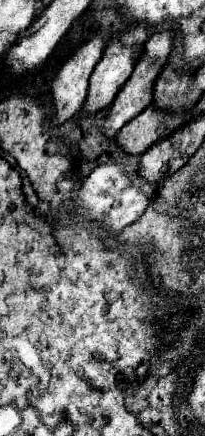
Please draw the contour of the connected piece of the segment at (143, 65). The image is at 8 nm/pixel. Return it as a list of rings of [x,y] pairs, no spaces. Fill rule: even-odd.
[[[168,30],[168,32],[158,32],[158,34],[152,34],[144,46],[144,54],[142,58],[138,60],[132,76],[128,78],[128,82],[122,86],[122,90],[118,92],[112,108],[110,108],[110,114],[106,118],[106,124],[104,124],[104,134],[108,138],[116,136],[116,132],[126,124],[130,122],[134,116],[138,116],[138,112],[142,112],[150,102],[152,102],[152,96],[154,96],[154,82],[162,70],[162,66],[166,64],[168,60],[168,54],[172,50],[172,40],[174,40],[174,32]]]

